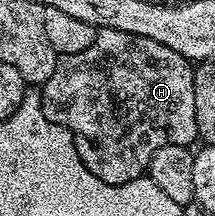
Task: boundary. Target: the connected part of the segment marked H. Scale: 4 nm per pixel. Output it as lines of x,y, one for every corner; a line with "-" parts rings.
97,30
94,45
90,45
90,49
86,49
77,55
65,55
57,62
54,73
50,73
50,77
42,84
42,98
44,100
44,112
50,121
54,121
58,125
62,125
70,130
76,125
76,121
80,119
80,115
90,115
94,113
100,123
104,123
104,127
110,131
108,137
114,137
116,141
116,161
106,161
104,169
98,169
98,173
102,173
102,179
105,183
129,183
135,179
141,178
147,172
148,166
154,153
158,149
162,149
162,145
182,145
188,147
192,142
197,142
197,133
195,127
195,109
194,109
194,75
193,64
187,59
183,59
178,53
174,53
174,49
166,49
166,45
158,45
158,41
150,41
150,37
138,37
134,33
122,33
121,31
105,31

